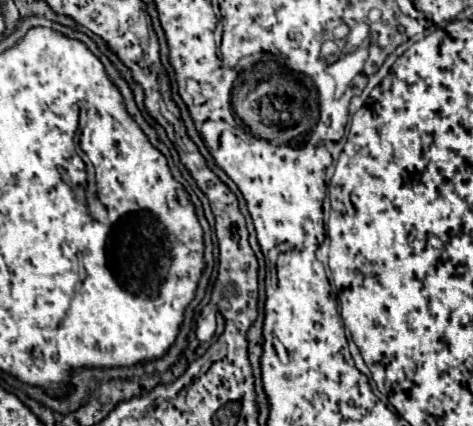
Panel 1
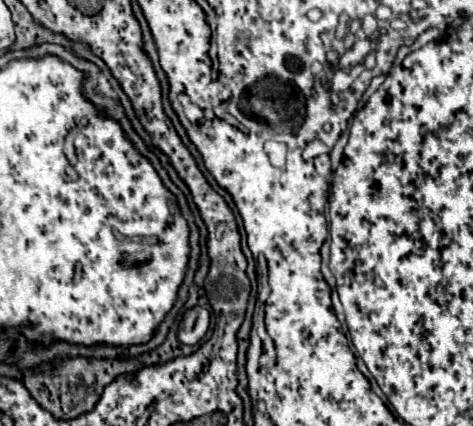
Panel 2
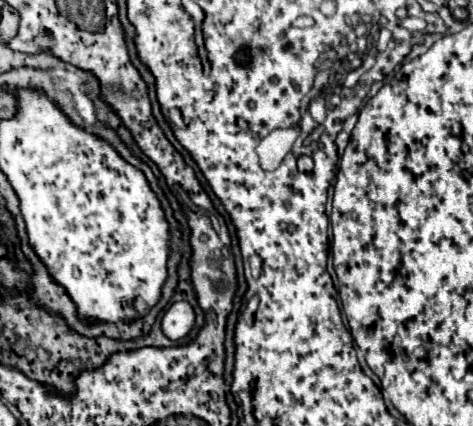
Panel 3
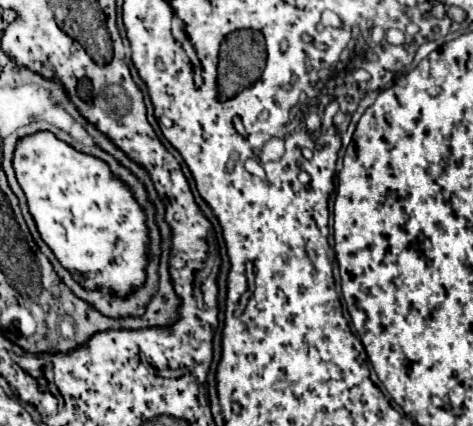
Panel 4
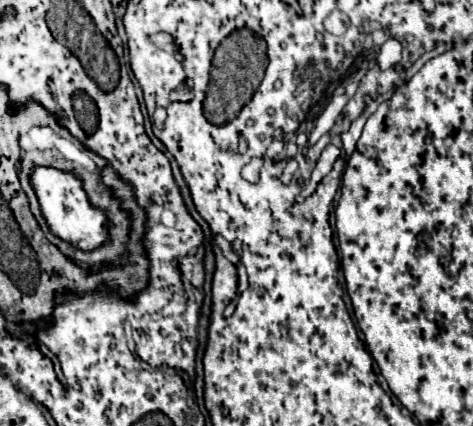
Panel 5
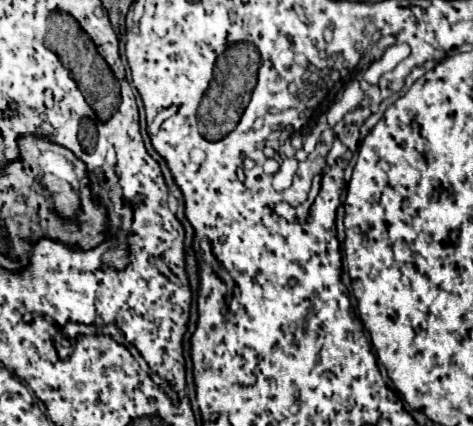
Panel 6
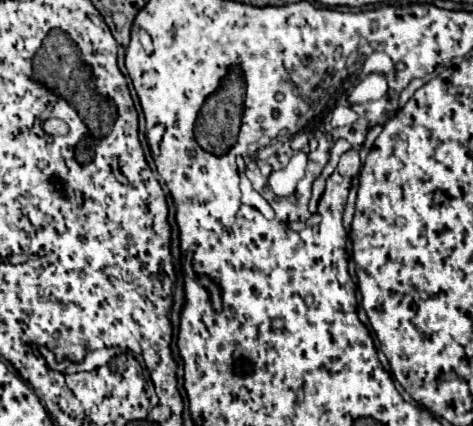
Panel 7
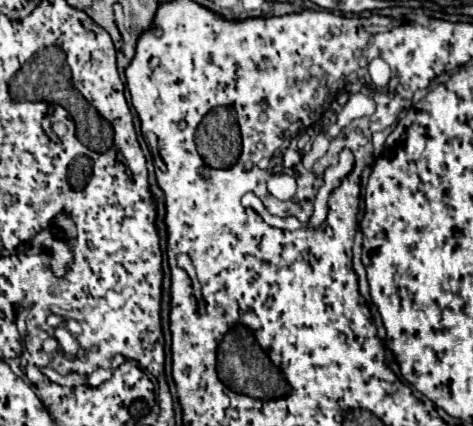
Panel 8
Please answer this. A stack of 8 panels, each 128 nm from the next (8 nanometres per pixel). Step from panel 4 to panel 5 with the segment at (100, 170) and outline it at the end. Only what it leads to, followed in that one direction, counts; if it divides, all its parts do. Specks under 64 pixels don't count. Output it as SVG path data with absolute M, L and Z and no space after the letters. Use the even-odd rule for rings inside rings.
M36 168L30 182L38 194L42 214L56 236L60 236L62 240L68 240L70 244L74 244L82 250L92 250L106 240L104 212L100 212L88 204L88 198L80 186L80 180L76 180L68 172L60 172L54 168Z

